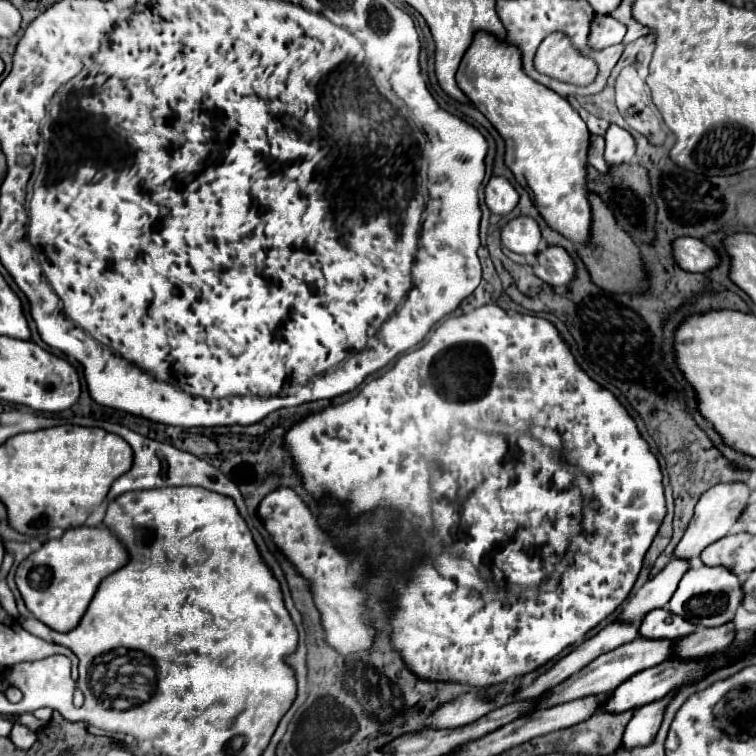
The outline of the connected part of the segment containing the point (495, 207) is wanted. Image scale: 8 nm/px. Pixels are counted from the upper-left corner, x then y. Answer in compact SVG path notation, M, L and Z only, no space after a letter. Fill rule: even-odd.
M492 176L484 188L486 206L492 214L508 214L518 204L518 192L504 176Z

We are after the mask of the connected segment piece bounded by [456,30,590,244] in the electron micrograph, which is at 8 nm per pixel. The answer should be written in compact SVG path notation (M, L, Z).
M484 30L476 32L462 62L456 72L458 88L468 96L468 100L490 120L490 124L498 130L506 144L506 166L514 172L518 182L526 182L532 190L534 204L540 210L542 218L562 236L572 240L574 244L586 242L590 236L590 204L586 198L586 154L590 144L590 132L578 112L570 106L570 102L558 96L554 90L538 84L522 70L522 54L516 46L506 40L498 42L494 34Z

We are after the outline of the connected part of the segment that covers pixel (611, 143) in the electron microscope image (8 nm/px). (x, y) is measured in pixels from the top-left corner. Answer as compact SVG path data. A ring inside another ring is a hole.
M610 124L604 138L606 138L604 158L608 164L632 162L634 152L636 152L636 144L634 144L634 138L630 136L630 132L626 132L624 128L620 128L616 124Z

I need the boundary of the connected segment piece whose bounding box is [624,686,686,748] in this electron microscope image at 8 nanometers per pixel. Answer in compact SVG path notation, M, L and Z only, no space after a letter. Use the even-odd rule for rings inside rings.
M678 686L678 688L670 690L662 700L638 706L634 710L634 716L632 716L632 720L624 732L624 746L626 748L644 746L644 744L648 746L654 740L654 736L662 724L662 714L664 714L666 706L674 698L674 694L678 694L682 688L686 688L686 686Z

